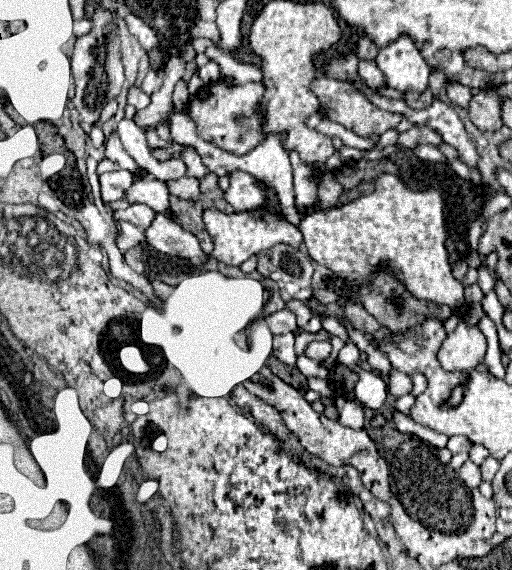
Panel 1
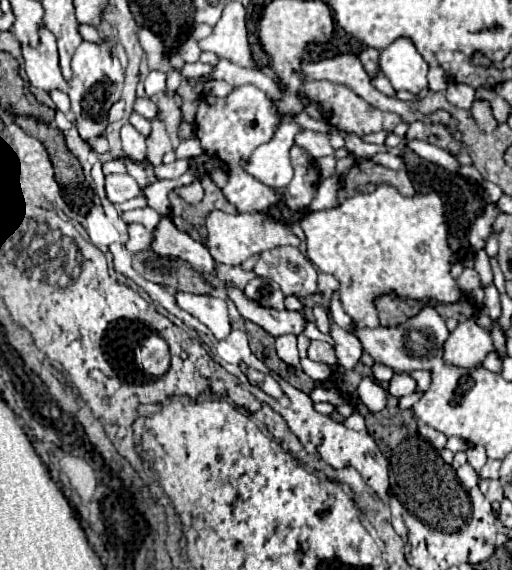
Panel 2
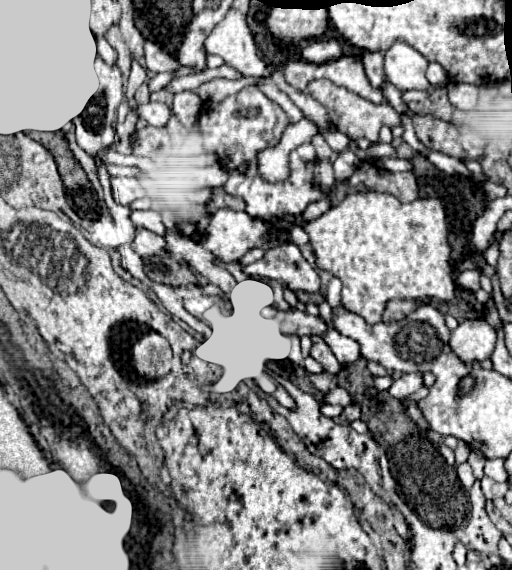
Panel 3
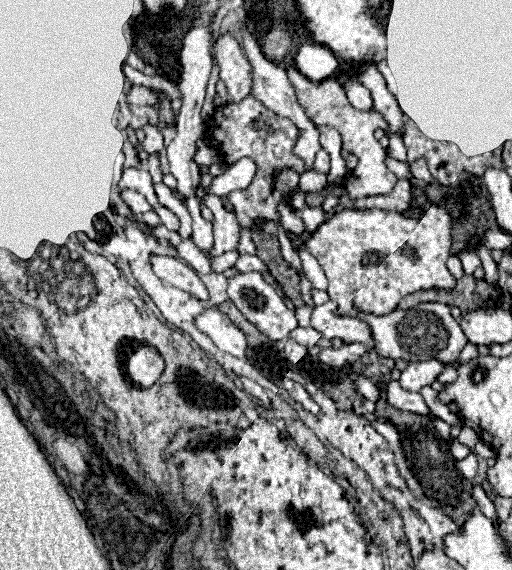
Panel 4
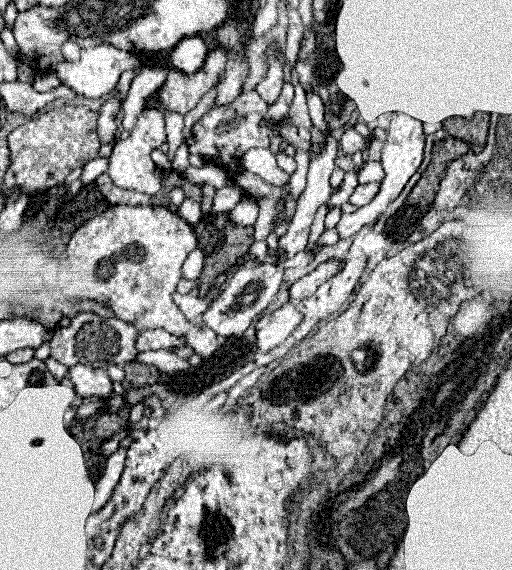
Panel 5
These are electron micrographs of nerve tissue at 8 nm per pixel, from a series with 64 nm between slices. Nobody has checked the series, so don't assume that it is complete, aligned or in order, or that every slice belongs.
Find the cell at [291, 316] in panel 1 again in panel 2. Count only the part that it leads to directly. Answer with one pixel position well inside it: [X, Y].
[277, 323]

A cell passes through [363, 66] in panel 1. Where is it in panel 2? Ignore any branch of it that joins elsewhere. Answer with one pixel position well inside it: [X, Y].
[381, 83]

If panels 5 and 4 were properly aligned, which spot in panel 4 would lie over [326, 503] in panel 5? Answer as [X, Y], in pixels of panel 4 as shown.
[179, 512]

